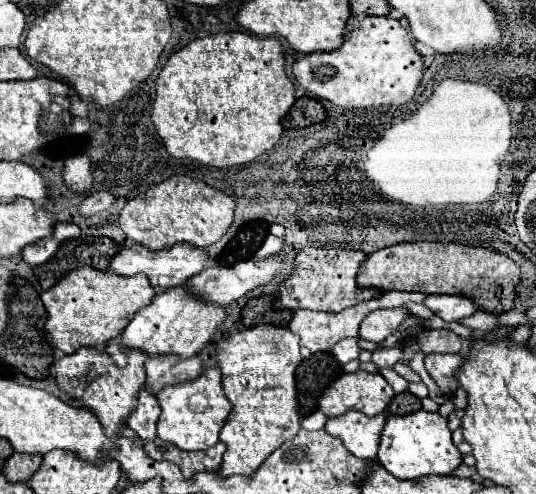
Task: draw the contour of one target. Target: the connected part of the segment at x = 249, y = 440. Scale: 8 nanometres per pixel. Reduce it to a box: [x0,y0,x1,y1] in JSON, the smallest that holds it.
[217,325,301,477]

